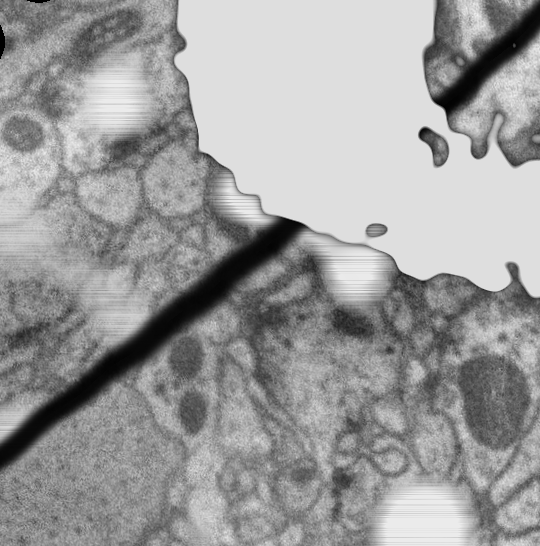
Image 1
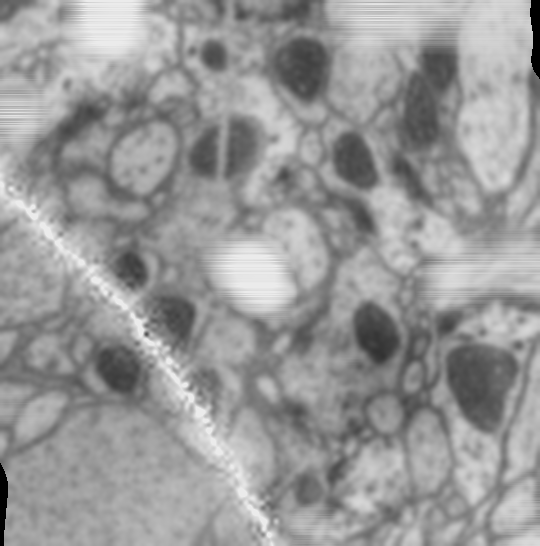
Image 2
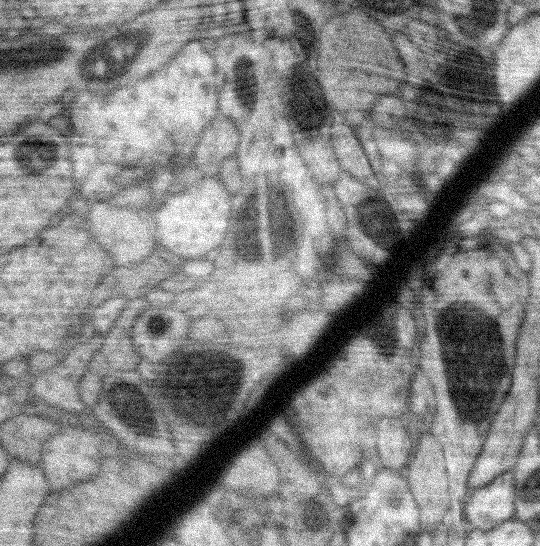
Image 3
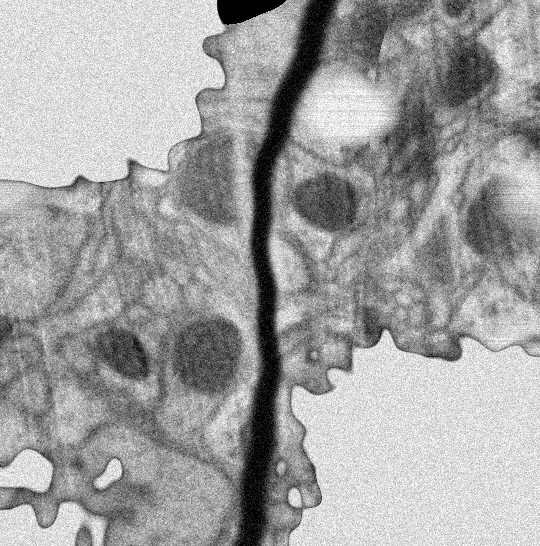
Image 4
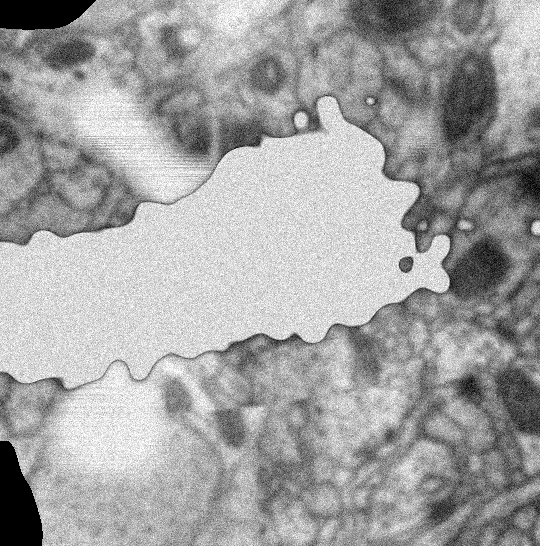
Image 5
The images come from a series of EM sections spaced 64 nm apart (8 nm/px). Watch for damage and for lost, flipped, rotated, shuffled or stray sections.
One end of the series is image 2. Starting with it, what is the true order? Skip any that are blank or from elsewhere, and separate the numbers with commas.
2, 3, 1, 5, 4

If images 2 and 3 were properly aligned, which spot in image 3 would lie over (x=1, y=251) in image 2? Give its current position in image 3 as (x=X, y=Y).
(x=14, y=271)

